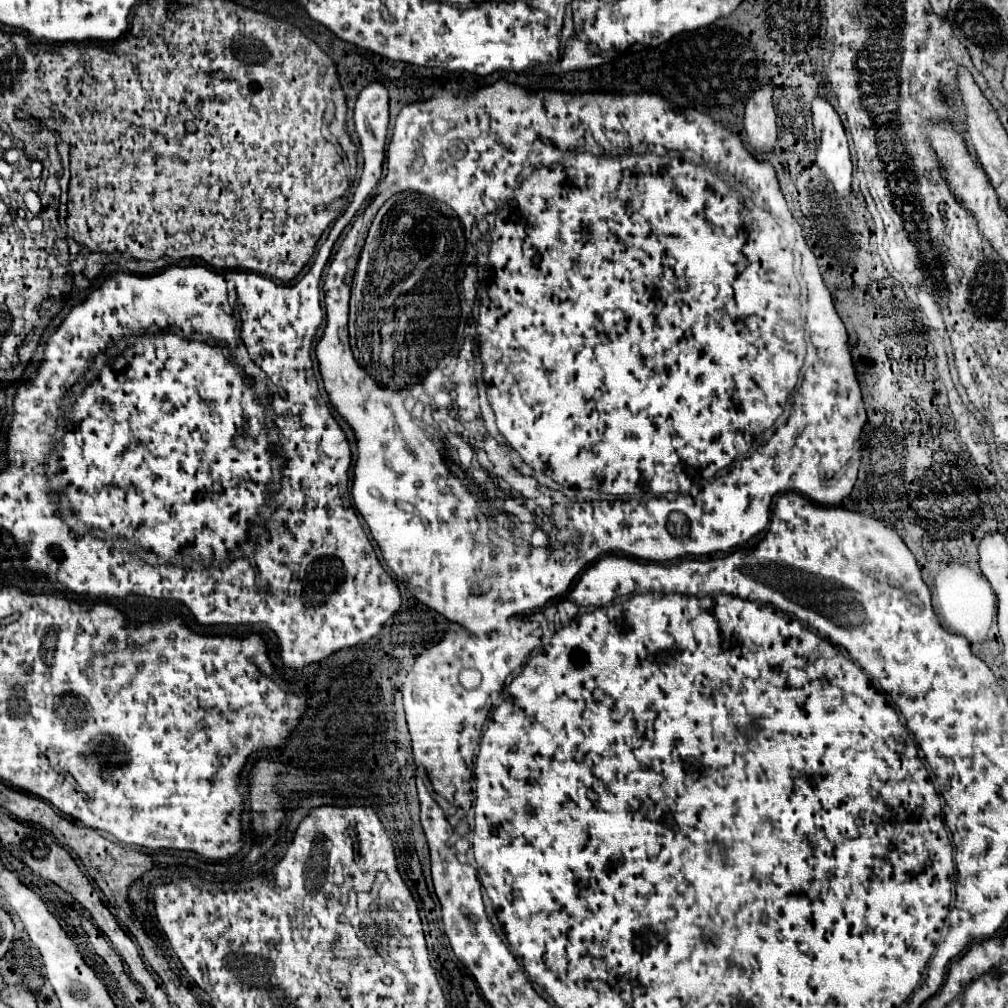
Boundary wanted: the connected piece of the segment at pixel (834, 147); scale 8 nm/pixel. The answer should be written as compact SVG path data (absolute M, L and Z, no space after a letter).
M821 95L811 101L813 127L817 133L817 163L825 177L833 183L839 195L847 195L851 189L851 157L845 137L845 127L835 107Z

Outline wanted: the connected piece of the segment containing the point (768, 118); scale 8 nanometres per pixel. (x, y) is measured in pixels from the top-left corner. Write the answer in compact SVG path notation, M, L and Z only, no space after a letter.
M763 83L753 97L747 101L745 107L745 131L749 143L755 149L767 149L775 145L777 139L777 123L775 123L775 109L773 109L773 83Z

